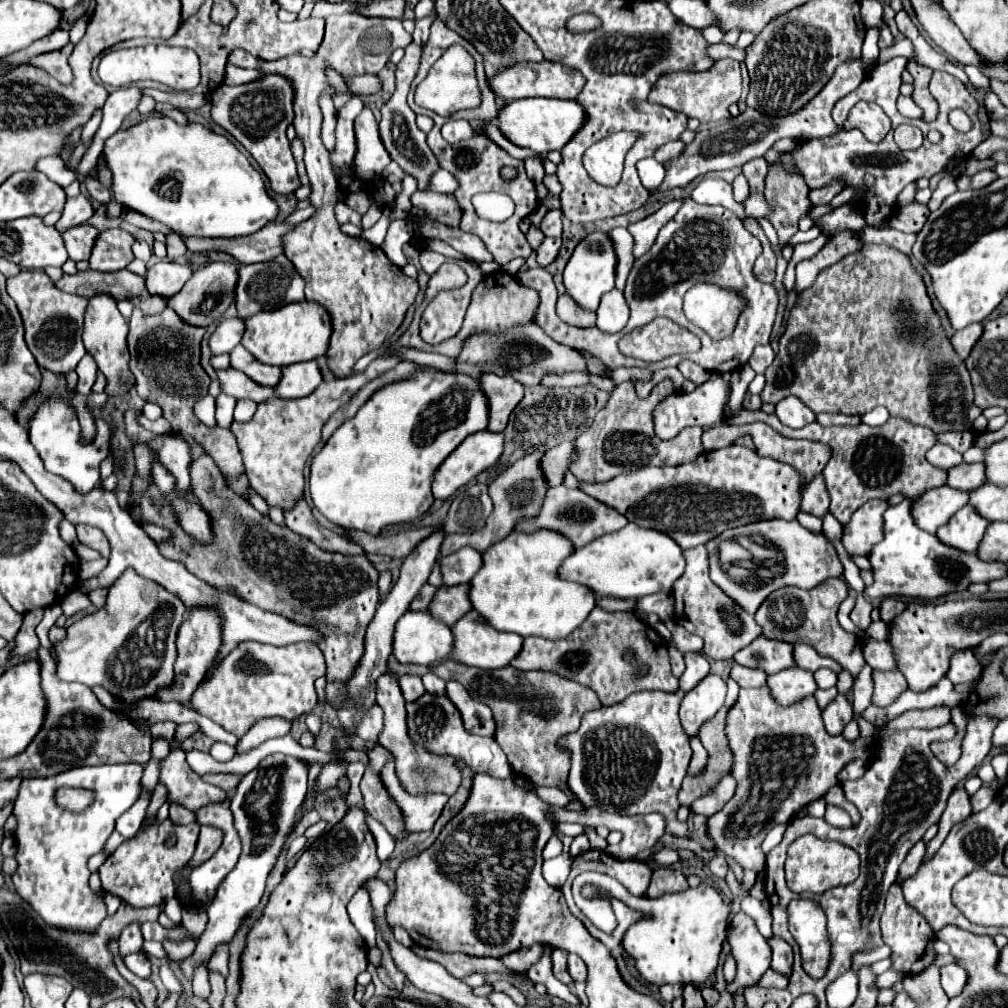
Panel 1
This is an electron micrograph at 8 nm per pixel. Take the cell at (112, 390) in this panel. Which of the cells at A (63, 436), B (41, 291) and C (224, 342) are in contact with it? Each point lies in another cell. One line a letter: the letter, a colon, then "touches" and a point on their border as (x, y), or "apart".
A: apart
B: touches (83, 326)
C: apart

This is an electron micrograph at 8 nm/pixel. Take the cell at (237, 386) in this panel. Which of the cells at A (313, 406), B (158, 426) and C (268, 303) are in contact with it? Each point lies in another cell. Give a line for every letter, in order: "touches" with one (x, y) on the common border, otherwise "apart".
A: touches (266, 400)
B: apart
C: apart

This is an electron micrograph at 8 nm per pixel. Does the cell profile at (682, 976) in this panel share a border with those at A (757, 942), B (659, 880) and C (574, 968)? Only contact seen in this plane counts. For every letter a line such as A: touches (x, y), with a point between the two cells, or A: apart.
A: touches (729, 930)
B: touches (666, 893)
C: apart

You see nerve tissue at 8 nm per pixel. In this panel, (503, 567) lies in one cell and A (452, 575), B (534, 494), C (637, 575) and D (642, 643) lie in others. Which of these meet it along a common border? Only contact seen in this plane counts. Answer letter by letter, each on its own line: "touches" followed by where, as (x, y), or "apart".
A: touches (477, 570)
B: touches (498, 541)
C: touches (571, 580)
D: touches (566, 635)

